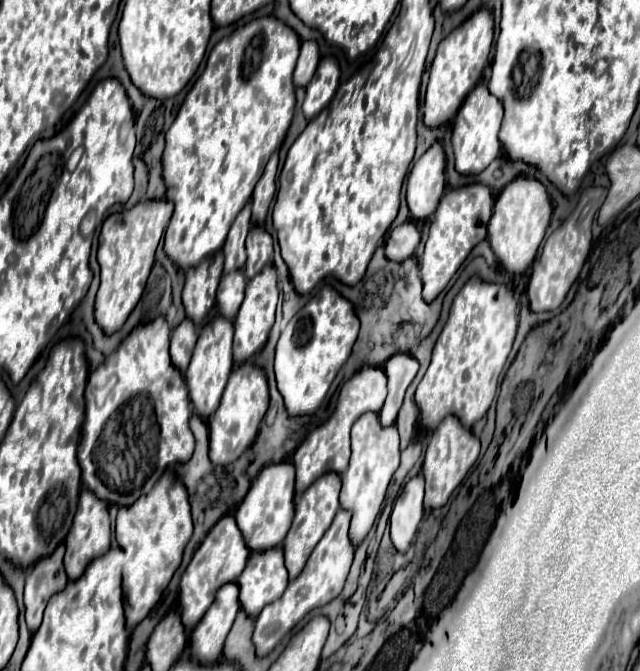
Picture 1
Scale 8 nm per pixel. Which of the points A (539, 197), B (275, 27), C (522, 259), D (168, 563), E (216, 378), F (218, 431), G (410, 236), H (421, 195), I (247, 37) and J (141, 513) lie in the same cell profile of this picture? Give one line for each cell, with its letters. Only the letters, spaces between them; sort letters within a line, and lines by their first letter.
A C
B I
D J
E
F
G
H

